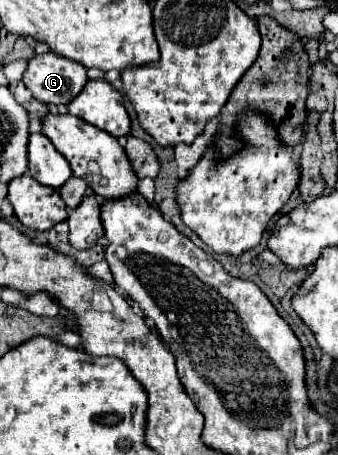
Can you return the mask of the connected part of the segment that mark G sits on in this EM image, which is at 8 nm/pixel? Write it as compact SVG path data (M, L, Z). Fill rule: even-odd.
M44 53L28 61L22 81L38 101L66 105L82 91L88 75L84 65L56 53Z

